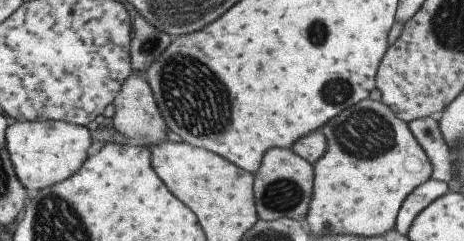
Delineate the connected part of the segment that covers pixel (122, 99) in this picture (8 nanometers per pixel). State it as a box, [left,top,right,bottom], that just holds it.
[112,72,168,145]

